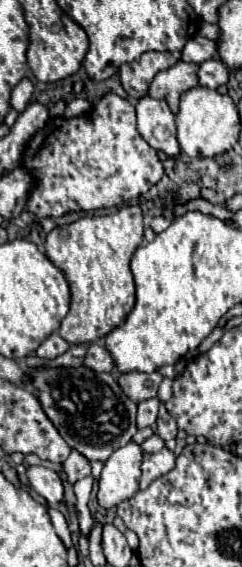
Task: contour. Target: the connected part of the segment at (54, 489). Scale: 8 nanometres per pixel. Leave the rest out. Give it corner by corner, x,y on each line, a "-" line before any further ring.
42,465
38,467
28,467
28,479
32,483
32,489
36,493
40,493
48,505
58,505
62,499
64,499
64,485
60,481
60,477
52,471
52,469
46,469

